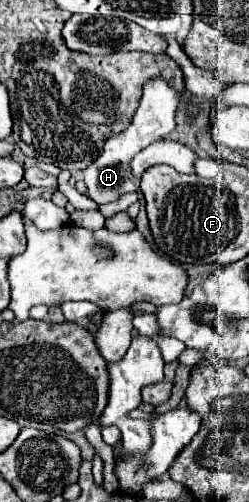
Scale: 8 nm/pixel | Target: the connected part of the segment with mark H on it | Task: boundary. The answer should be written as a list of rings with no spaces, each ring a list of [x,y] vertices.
[[[152,78],[152,80],[146,82],[144,94],[142,94],[142,102],[140,102],[136,114],[132,116],[130,126],[126,130],[118,132],[118,134],[112,134],[106,140],[100,156],[90,166],[86,166],[82,170],[82,178],[84,178],[84,184],[86,184],[86,196],[88,198],[92,198],[98,206],[102,206],[102,204],[108,204],[108,202],[118,200],[122,194],[128,194],[128,192],[136,192],[138,190],[138,184],[136,184],[136,178],[132,174],[130,162],[150,142],[156,142],[160,138],[166,138],[174,130],[174,126],[176,126],[174,114],[176,114],[178,102],[180,102],[180,94],[176,94],[168,86],[166,80]]]

